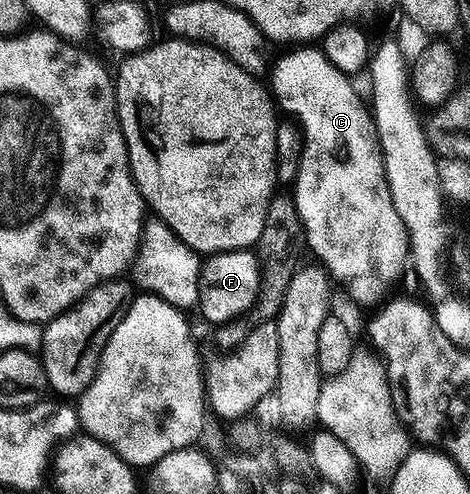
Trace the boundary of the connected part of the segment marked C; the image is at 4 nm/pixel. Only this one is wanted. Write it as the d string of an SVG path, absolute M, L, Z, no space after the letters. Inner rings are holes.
M294 48L291 50L294 51L292 51L291 54L284 55L275 66L273 63L272 69L268 74L268 79L270 78L268 86L272 91L272 97L276 103L277 109L279 111L287 110L287 112L290 113L287 115L298 123L302 131L302 159L300 160L298 176L292 183L292 197L298 209L300 220L302 221L305 245L306 242L310 245L311 252L319 258L315 259L321 263L326 273L330 275L331 279L333 279L337 285L339 282L339 284L350 293L352 301L359 302L362 306L375 305L374 307L377 307L379 303L391 293L389 290L401 280L402 273L408 270L408 263L410 260L410 237L406 235L406 225L404 224L404 220L400 220L400 212L396 212L396 204L392 204L392 196L388 188L386 169L384 168L384 160L382 159L382 150L378 146L378 135L374 132L374 115L371 107L367 105L367 103L365 106L365 104L362 103L361 96L354 91L354 86L350 83L353 81L351 81L347 74L340 72L340 68L336 68L336 64L332 64L332 60L328 60L328 56L324 56L321 49Z

